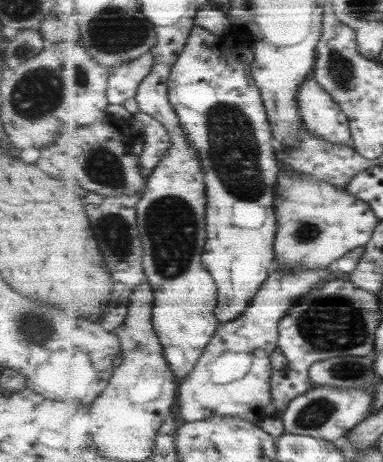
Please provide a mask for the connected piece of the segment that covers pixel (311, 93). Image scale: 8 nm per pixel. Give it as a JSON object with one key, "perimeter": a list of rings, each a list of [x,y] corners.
{"perimeter":[[[313,74],[304,80],[297,99],[302,121],[312,135],[323,137],[330,143],[351,145],[353,135],[348,116],[316,82]]]}

